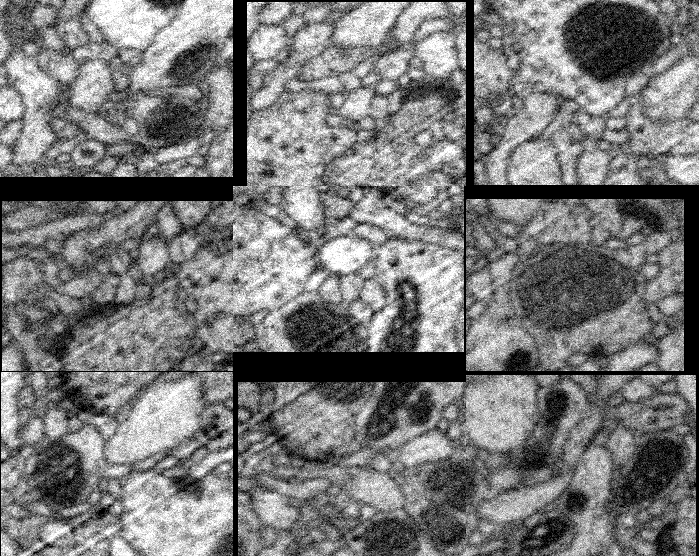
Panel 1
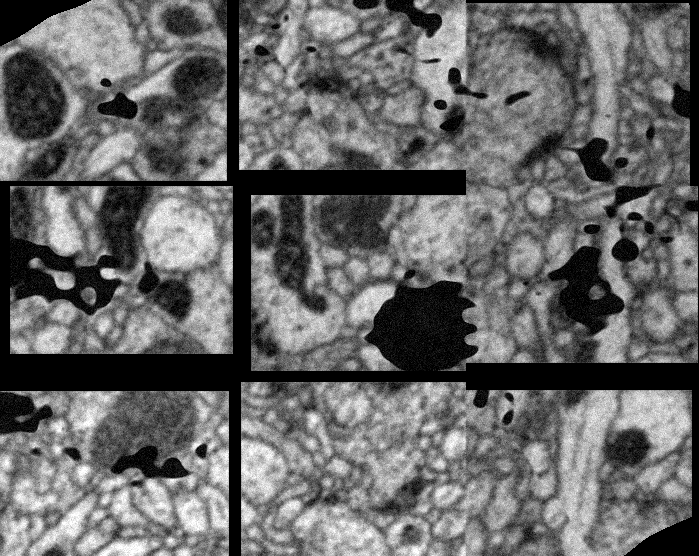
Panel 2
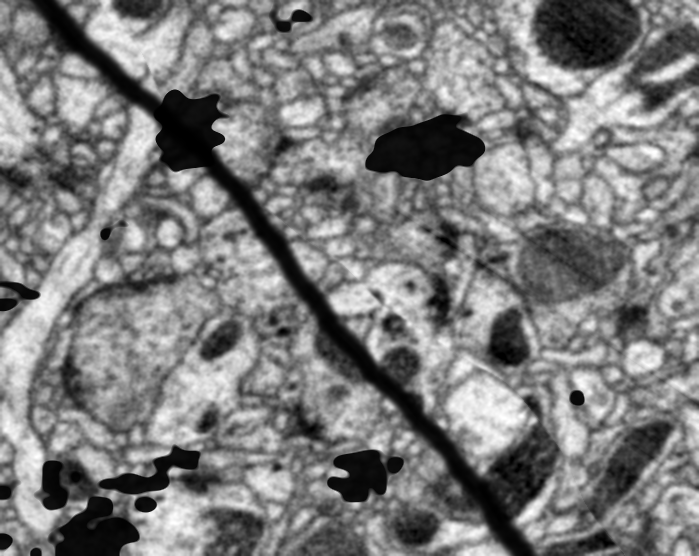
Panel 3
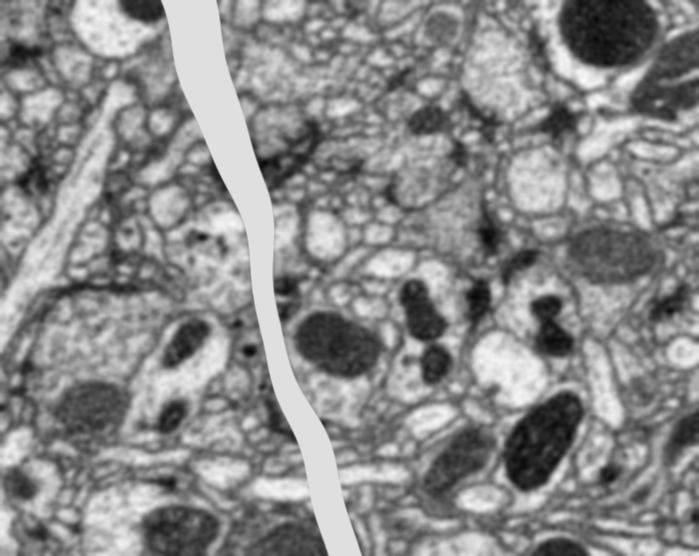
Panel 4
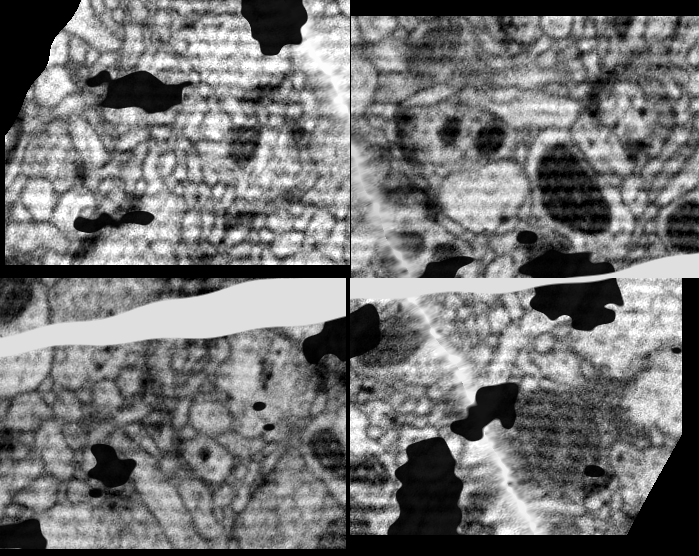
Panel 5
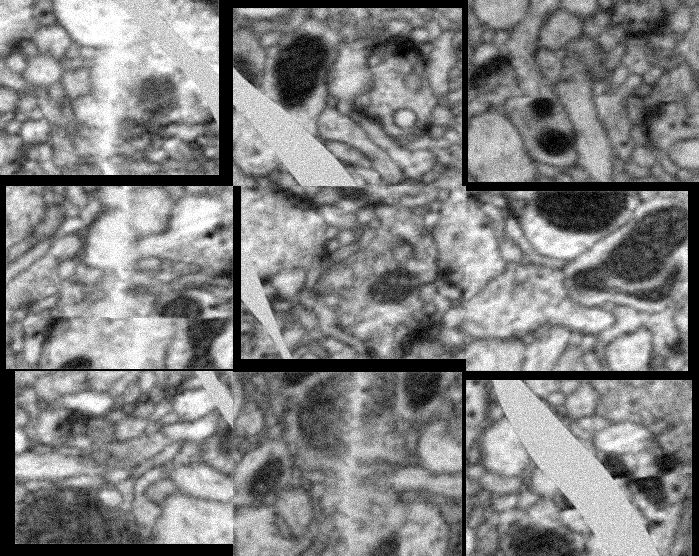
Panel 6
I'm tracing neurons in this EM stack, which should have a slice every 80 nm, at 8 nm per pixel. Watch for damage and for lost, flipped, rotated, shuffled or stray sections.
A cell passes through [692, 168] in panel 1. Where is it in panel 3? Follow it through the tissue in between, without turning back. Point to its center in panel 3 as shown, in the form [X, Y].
[638, 159]

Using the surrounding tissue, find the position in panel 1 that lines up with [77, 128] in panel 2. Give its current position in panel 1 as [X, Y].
[515, 546]

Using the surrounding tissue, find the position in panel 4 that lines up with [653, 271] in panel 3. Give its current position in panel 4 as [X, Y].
[692, 267]

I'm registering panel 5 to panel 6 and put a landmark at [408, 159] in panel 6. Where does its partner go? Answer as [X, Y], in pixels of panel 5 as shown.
[698, 143]

